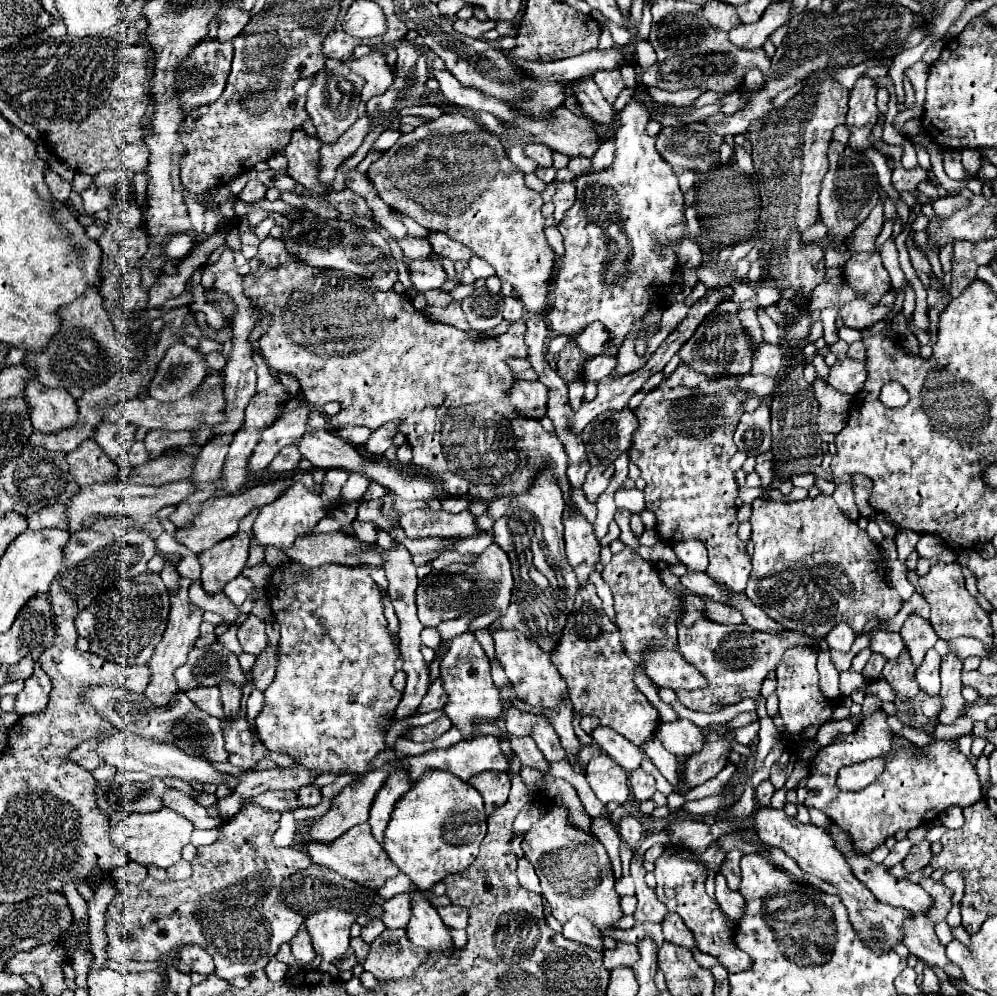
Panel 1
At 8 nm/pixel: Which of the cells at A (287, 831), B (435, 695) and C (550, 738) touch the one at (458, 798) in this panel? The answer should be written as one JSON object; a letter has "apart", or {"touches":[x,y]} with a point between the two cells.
{"A":"apart","B":"apart","C":"apart"}

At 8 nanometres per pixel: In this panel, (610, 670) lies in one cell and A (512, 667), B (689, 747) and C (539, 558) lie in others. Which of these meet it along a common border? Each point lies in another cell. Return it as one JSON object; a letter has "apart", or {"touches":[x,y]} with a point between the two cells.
{"A":{"touches":[560,675]},"B":{"touches":[656,728]},"C":{"touches":[565,619]}}

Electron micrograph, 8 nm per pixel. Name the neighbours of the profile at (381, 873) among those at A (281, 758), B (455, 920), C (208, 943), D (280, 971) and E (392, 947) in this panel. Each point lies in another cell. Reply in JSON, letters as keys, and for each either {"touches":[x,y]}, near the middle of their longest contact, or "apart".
{"A":"apart","B":"apart","C":{"touches":[306,853]},"D":"apart","E":"apart"}

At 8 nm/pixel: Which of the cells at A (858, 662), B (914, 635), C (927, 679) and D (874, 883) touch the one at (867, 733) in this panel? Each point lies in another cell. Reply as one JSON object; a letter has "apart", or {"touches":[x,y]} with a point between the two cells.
{"A":"apart","B":"apart","C":"apart","D":{"touches":[849,838]}}

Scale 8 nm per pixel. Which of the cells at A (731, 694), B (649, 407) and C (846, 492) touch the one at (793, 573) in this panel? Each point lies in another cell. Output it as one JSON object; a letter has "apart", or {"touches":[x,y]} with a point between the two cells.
{"A":{"touches":[798,631]},"B":{"touches":[749,574]},"C":{"touches":[842,510]}}

